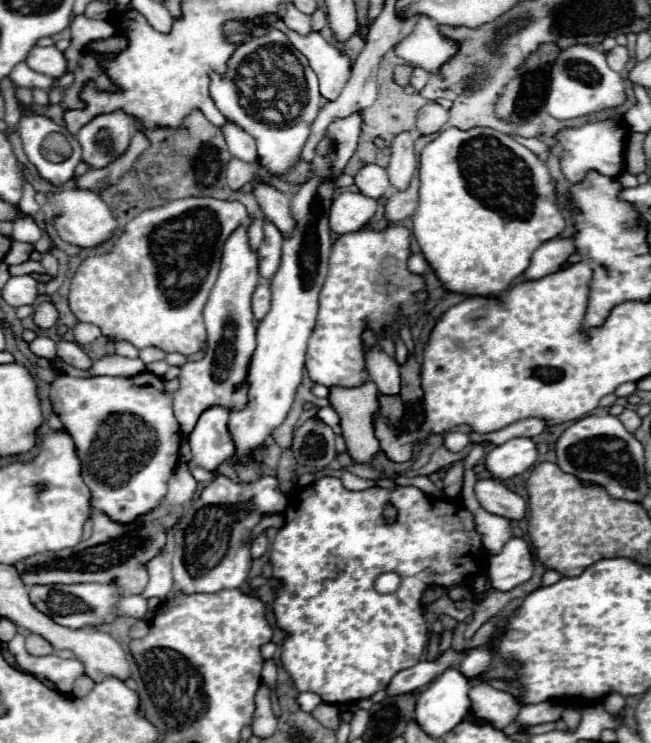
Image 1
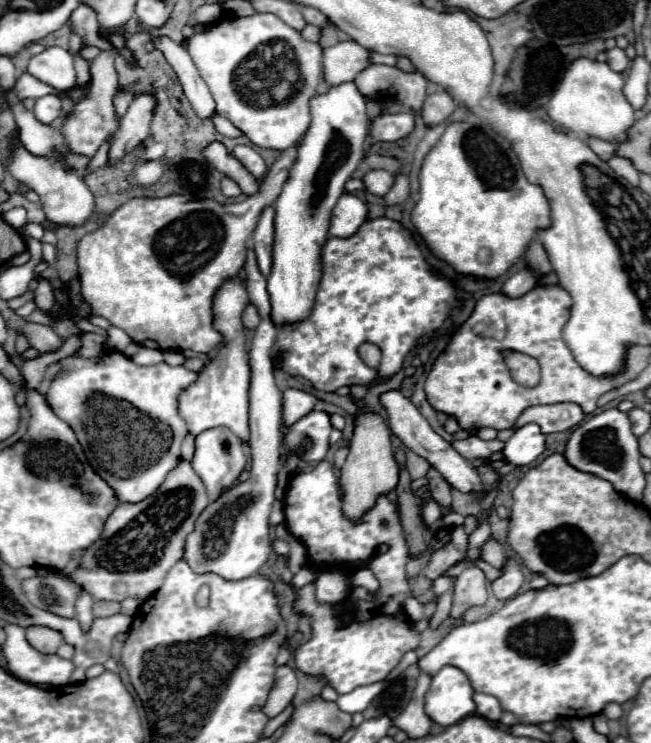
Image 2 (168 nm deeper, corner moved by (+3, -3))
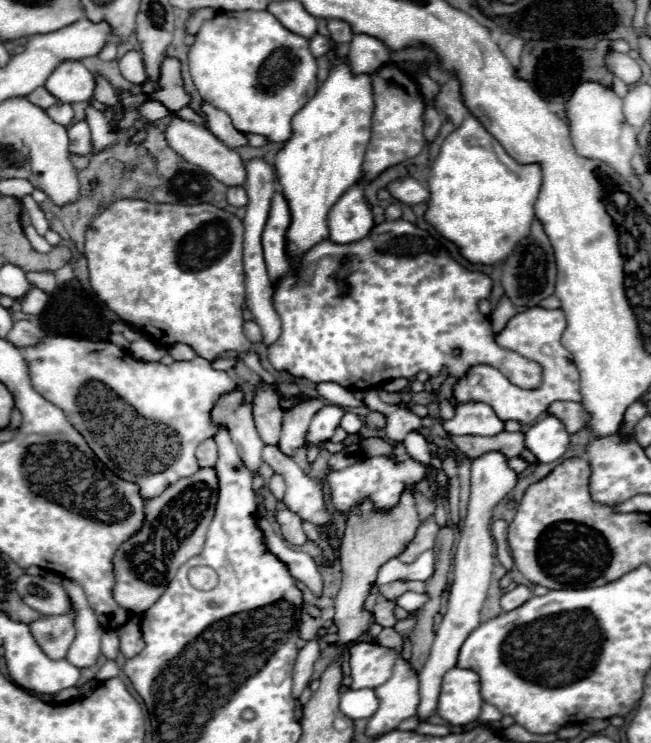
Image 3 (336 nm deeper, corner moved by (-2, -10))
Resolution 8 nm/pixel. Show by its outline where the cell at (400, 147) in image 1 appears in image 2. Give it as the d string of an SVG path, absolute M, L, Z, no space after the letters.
M397 173L395 175L395 185L385 195L385 203L387 205L399 205L407 199L407 195L409 195L409 177L405 173Z

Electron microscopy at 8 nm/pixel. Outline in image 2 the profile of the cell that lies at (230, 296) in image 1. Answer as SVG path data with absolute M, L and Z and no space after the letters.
M231 277L223 281L223 285L219 285L213 297L213 325L215 331L221 333L223 337L223 347L211 361L205 363L205 367L199 371L199 377L179 395L179 415L185 419L191 435L199 435L205 429L223 425L231 429L241 441L249 439L247 389L251 385L251 365L247 365L247 349L245 349L247 337L241 323L241 315L247 303L249 297L245 281L241 277Z

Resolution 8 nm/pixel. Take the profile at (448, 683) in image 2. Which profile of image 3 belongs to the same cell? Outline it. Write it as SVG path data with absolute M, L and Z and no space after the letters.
M452 668L446 672L438 700L438 714L452 726L466 726L480 716L480 678L472 670Z

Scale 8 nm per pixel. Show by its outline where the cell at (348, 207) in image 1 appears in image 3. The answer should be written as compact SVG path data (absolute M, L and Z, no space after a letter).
M365 183L354 184L328 212L328 238L336 244L362 240L374 226L372 210L364 200Z

